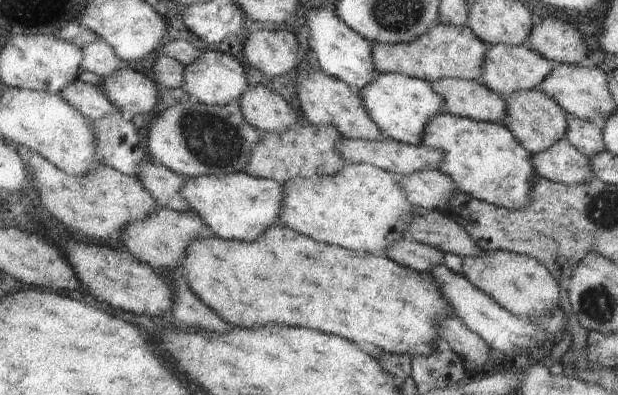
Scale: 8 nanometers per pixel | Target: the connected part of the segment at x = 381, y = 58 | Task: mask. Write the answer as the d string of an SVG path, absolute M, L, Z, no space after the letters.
M436 24L434 28L410 43L374 43L374 65L378 73L398 72L429 82L435 82L440 78L476 80L482 75L482 65L487 51L485 45L486 43L481 42L467 25Z

